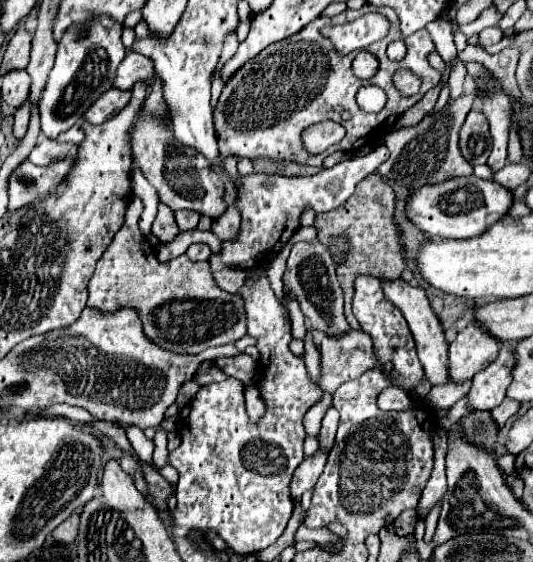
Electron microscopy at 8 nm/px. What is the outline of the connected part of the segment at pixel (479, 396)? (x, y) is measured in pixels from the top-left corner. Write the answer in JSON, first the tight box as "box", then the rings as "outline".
{"box":[467,341,517,411],"outline":[[[515,341],[501,343],[501,351],[497,359],[489,363],[485,369],[481,369],[479,373],[475,373],[473,385],[467,393],[469,409],[491,411],[493,407],[497,407],[503,401],[507,387],[511,385],[511,377],[513,377],[513,367],[515,367],[513,347],[515,345],[517,345]]]}

